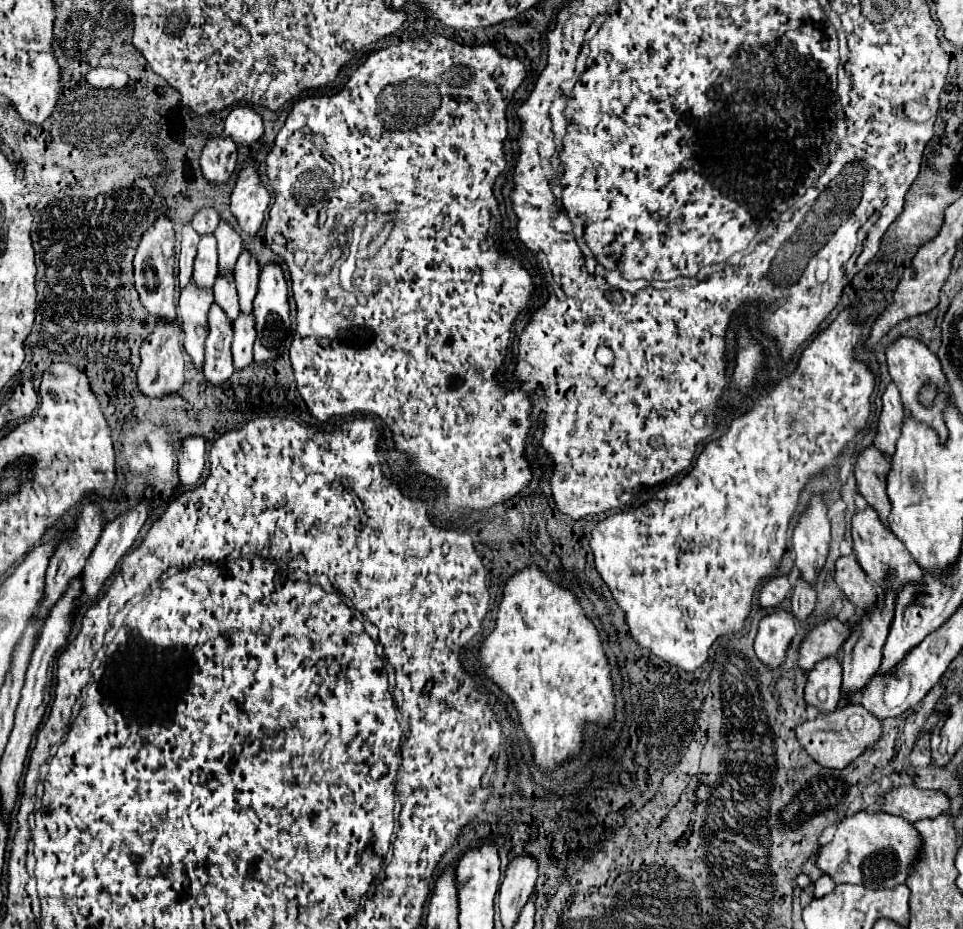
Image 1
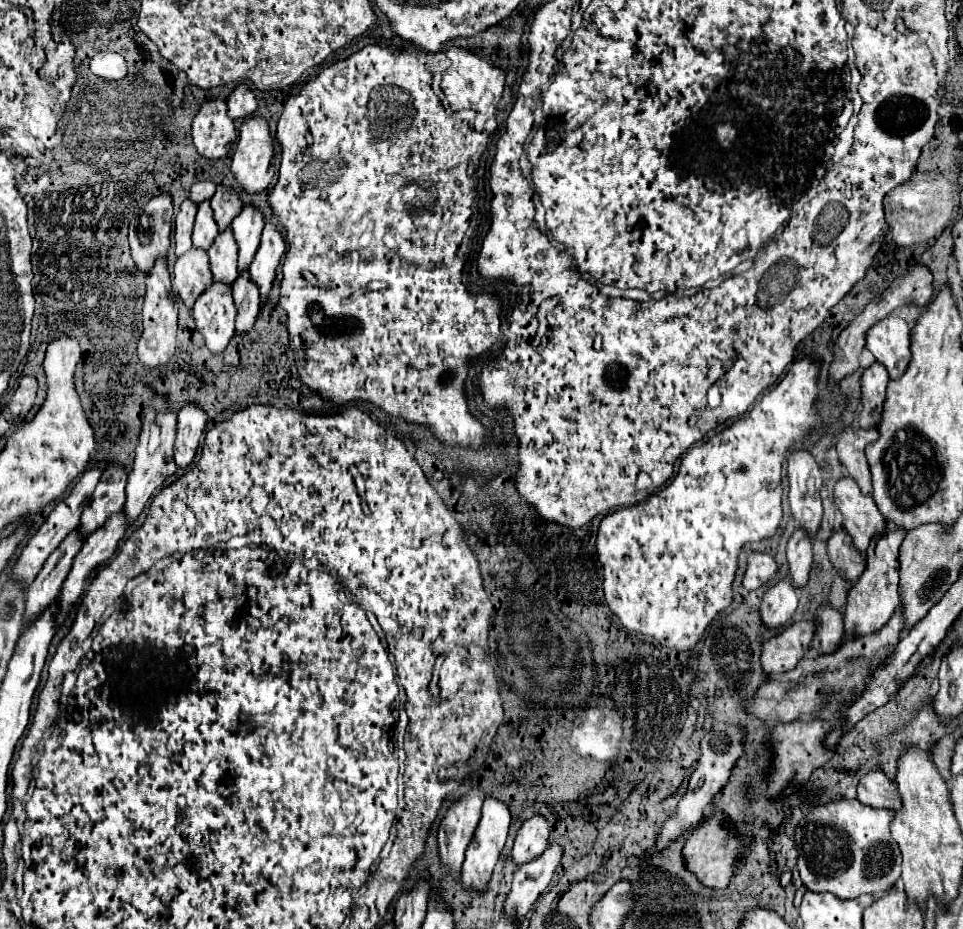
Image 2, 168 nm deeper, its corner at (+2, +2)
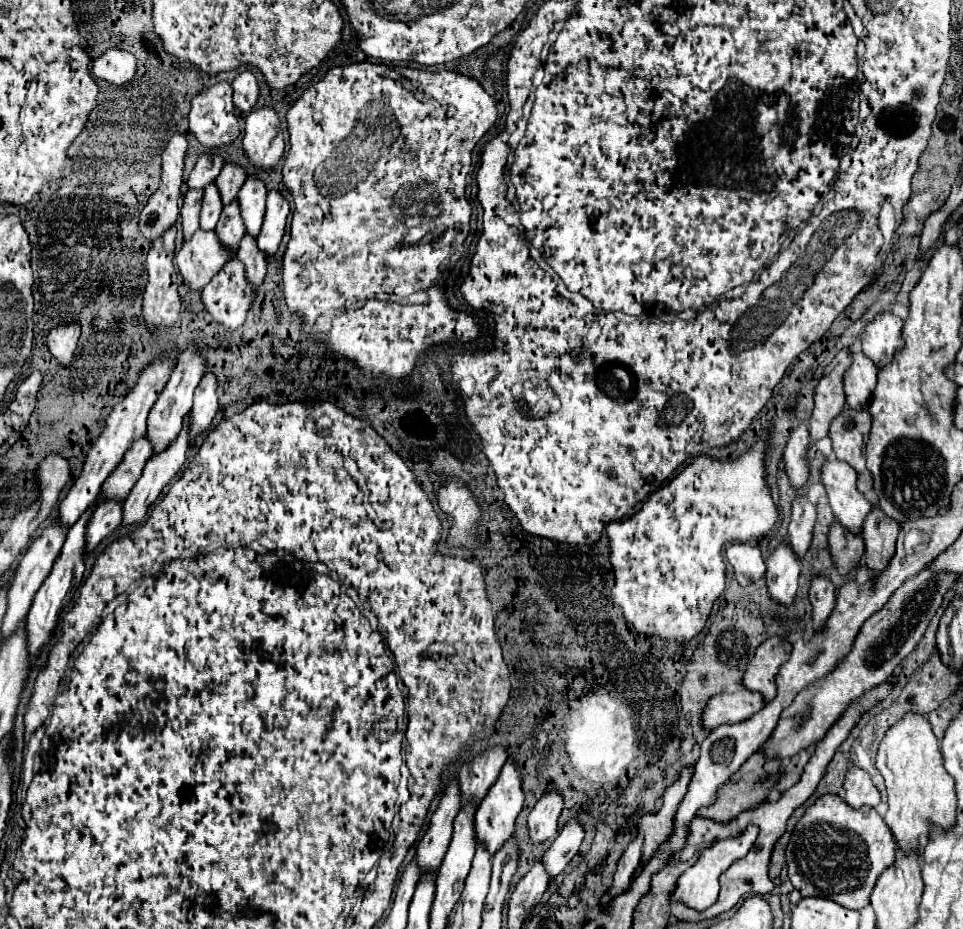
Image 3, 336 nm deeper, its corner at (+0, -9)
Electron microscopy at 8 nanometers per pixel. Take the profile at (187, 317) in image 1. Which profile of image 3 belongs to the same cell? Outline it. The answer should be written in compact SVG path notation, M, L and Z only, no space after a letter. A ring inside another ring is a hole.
M198 230L190 242L184 242L176 254L176 268L188 282L190 290L202 290L226 264L228 250L218 242L214 232Z

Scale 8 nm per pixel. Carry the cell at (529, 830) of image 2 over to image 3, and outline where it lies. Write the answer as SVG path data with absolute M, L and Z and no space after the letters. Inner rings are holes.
M558 792L544 794L528 816L528 836L532 844L546 842L558 832L558 816L562 812L562 796Z

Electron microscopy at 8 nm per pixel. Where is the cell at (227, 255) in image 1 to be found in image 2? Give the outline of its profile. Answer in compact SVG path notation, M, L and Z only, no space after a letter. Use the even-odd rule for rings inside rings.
M224 185L216 187L216 193L210 203L212 203L214 217L216 217L216 223L220 229L224 229L224 225L230 225L232 219L236 217L236 213L240 213L240 209L242 209L240 193L234 189L228 189Z

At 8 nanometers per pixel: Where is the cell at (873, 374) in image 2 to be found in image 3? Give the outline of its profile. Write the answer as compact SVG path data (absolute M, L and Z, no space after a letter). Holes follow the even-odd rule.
M860 350L852 354L854 362L844 376L844 392L846 404L850 408L868 408L870 398L874 394L874 384L878 378L878 368L870 358L866 358Z

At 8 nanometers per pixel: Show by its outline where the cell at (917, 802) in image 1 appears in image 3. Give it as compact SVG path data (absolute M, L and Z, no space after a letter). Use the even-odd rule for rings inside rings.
M852 766L846 774L846 782L844 782L844 790L846 790L846 802L854 808L862 808L862 806L872 806L876 808L882 800L880 800L880 792L878 788L872 784L868 772Z

